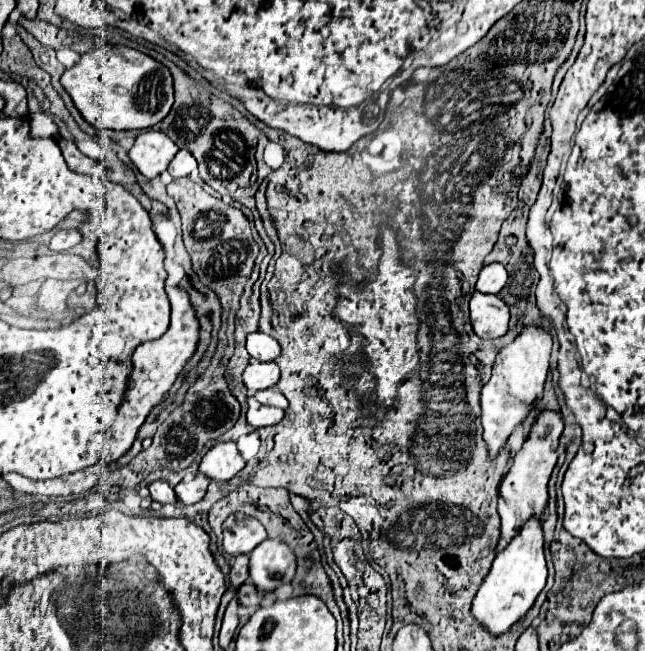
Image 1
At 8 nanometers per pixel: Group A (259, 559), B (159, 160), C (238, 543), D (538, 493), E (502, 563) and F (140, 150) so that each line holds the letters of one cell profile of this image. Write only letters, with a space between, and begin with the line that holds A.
A
B F
C
D
E

